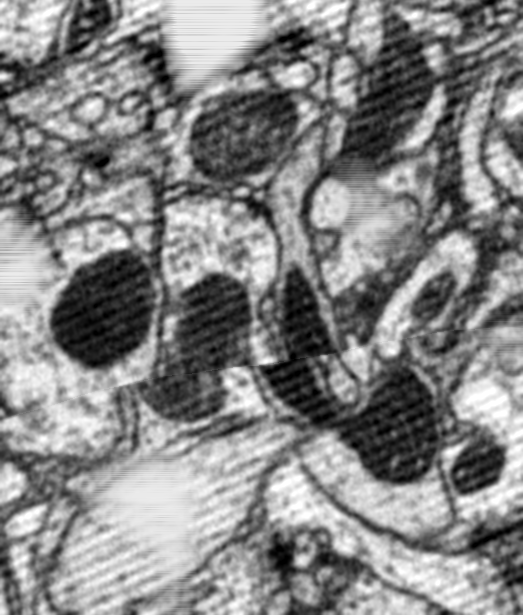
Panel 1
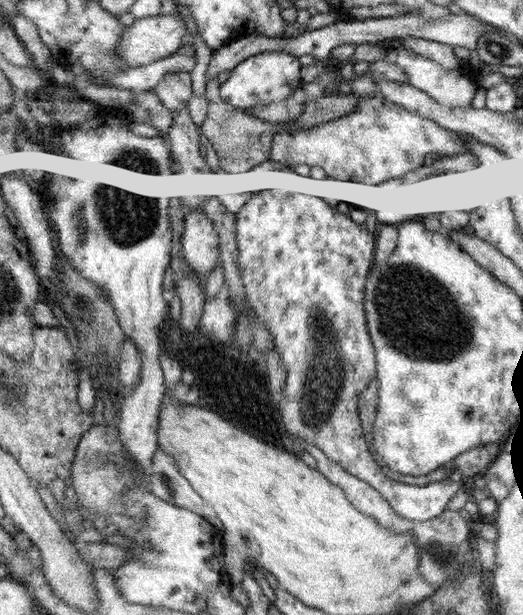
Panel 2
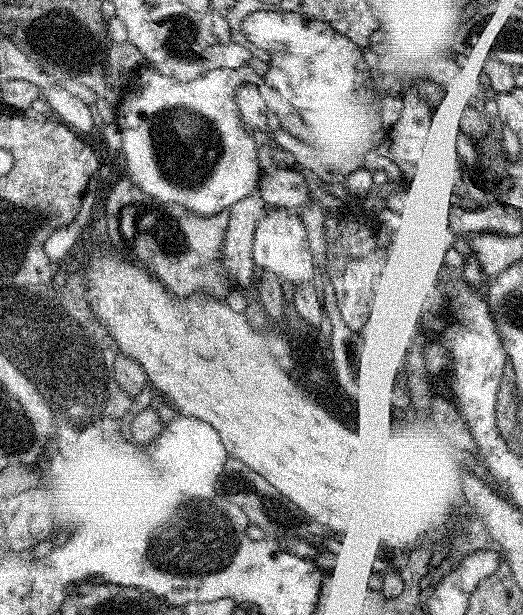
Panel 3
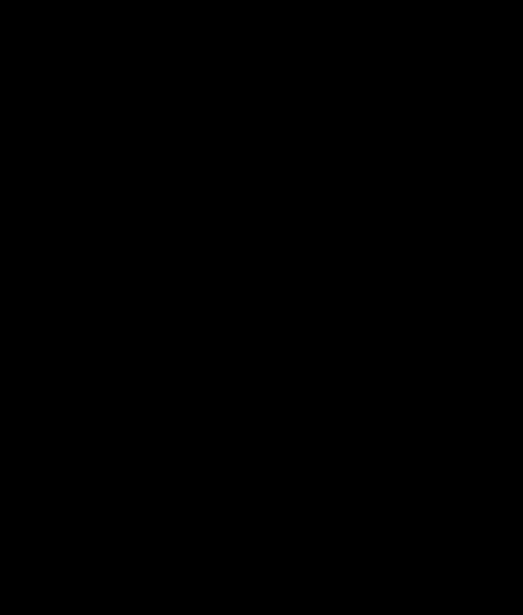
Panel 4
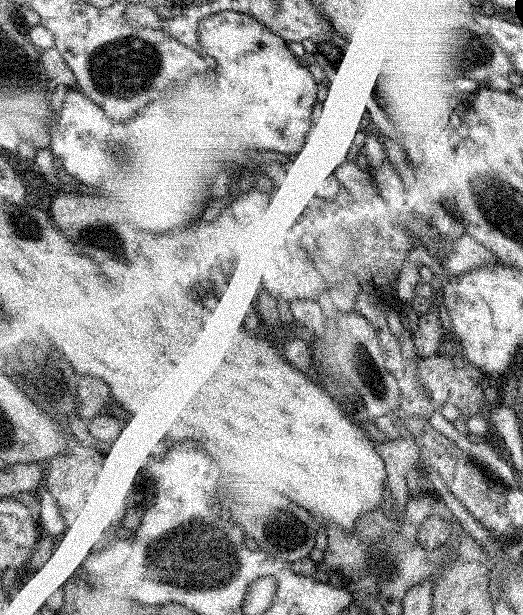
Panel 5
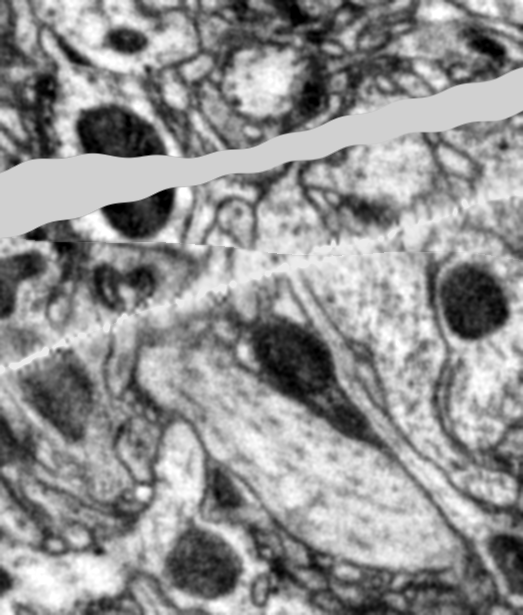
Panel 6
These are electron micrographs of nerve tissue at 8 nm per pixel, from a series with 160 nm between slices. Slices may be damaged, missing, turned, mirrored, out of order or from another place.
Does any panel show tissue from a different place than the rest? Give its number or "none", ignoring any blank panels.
none

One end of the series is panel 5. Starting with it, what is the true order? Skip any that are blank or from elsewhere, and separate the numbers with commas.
5, 3, 6, 2, 1

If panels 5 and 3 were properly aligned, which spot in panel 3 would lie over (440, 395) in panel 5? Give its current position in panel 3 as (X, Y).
(497, 409)

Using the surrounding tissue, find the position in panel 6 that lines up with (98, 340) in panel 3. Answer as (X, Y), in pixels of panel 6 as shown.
(84, 363)

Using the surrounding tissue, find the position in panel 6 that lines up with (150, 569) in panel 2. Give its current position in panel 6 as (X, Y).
(198, 566)

